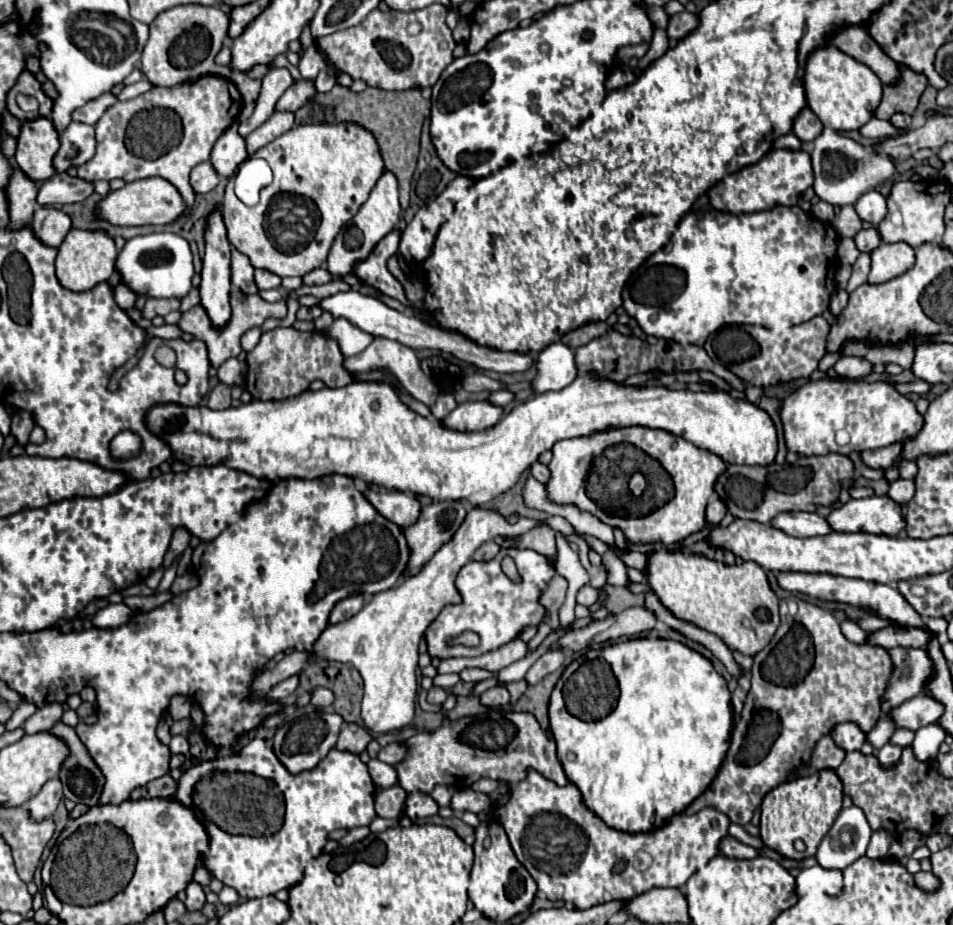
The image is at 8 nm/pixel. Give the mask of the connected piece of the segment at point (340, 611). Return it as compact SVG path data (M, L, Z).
M359 593L359 595L351 595L351 597L339 601L339 603L333 607L333 611L331 611L329 623L339 623L339 621L345 621L345 619L353 617L355 613L361 611L363 601L365 601L365 597L363 597L361 593Z

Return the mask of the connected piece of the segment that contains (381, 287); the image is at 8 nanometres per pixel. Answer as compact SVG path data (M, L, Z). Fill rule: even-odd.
M391 231L387 237L383 237L375 249L371 251L371 255L365 259L365 261L359 261L353 269L353 273L357 275L359 281L363 281L365 285L371 285L375 287L377 291L393 297L393 299L399 299L401 303L407 303L405 299L405 293L403 293L403 287L401 283L389 273L387 269L387 259L397 251L399 247L399 235L401 231Z

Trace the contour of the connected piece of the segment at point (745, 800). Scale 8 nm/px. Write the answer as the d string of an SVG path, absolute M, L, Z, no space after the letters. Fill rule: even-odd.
M787 597L781 601L781 625L771 643L753 657L751 689L745 699L745 711L735 721L731 733L731 745L723 759L723 765L709 785L685 811L699 811L713 807L725 813L733 823L747 825L753 811L761 805L763 797L781 785L797 777L801 767L811 765L811 755L817 741L829 735L831 729L845 721L873 724L881 713L881 693L887 685L887 671L891 671L891 659L879 645L851 643L839 627L833 613L803 601L801 597ZM793 625L801 625L813 639L815 661L811 671L793 685L777 685L775 681L761 679L761 665L771 649L789 633Z

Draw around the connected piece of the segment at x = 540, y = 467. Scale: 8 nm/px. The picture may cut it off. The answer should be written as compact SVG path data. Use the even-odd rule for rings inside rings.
M539 461L531 465L531 475L533 475L537 481L541 481L543 485L547 485L547 483L551 481L551 471L549 471L549 467L543 465L543 463L539 463Z

